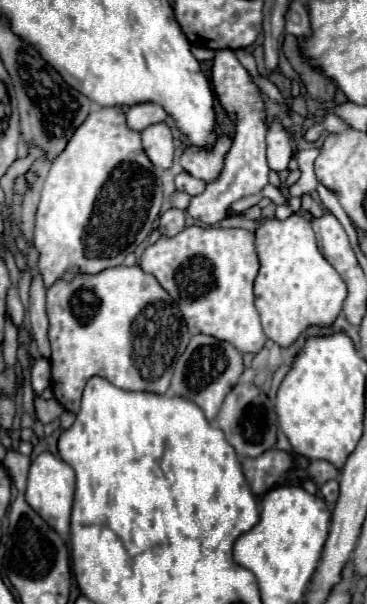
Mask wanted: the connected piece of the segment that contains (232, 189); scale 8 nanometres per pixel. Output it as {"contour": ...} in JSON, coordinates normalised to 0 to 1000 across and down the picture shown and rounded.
{"contour":[[[627,81],[589,84],[583,94],[583,111],[578,111],[578,141],[589,151],[589,161],[599,174],[643,190],[643,227],[632,237],[632,247],[616,257],[610,267],[610,283],[599,293],[578,303],[567,303],[561,316],[550,323],[534,323],[518,329],[518,339],[507,353],[556,369],[556,373],[589,373],[594,366],[610,363],[616,346],[676,323],[708,320],[730,306],[730,267],[725,267],[725,171],[714,161],[708,144],[692,137],[687,124],[654,108],[654,101],[638,94]]]}

